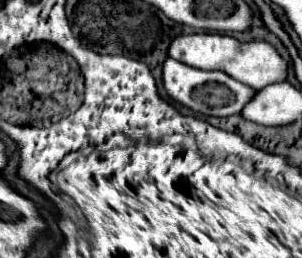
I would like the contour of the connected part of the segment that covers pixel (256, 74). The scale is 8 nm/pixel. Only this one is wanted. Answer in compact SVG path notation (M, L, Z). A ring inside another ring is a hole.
M185 34L177 36L169 44L169 56L191 66L197 70L221 70L227 76L239 80L245 86L251 86L255 90L273 84L273 82L285 82L285 60L279 56L279 52L267 44L267 42L239 42L233 36L227 34Z

